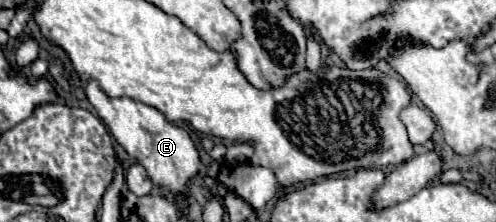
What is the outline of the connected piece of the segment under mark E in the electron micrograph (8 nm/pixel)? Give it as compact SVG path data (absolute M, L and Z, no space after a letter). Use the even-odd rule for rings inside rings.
M87 80L85 94L87 94L87 100L91 102L91 106L97 110L99 118L105 122L105 126L113 134L113 138L125 148L127 154L131 154L133 158L139 160L141 166L145 166L153 184L171 188L171 194L185 192L187 180L193 174L197 174L197 170L199 170L199 152L197 152L191 136L183 128L167 122L161 112L157 112L155 108L151 108L143 102L137 102L127 96L109 98L101 90L97 80Z

